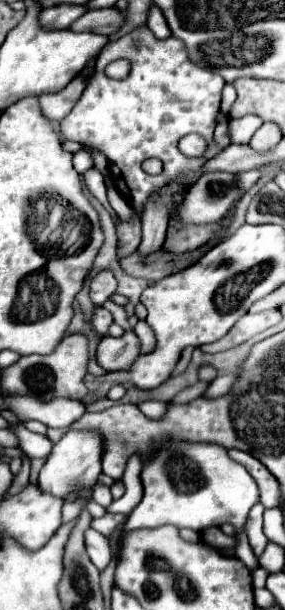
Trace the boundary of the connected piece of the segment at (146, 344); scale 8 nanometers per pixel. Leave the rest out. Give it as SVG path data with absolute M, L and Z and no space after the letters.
M138 321L138 325L134 327L134 333L140 339L140 353L148 353L154 349L154 333L144 321Z

